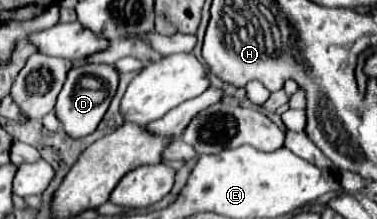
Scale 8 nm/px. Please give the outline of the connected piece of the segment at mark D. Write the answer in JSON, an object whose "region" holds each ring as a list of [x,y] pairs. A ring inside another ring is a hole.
{"region":[[[84,65],[84,67],[70,69],[66,83],[58,95],[56,109],[54,109],[56,117],[62,121],[64,131],[72,139],[82,139],[82,137],[94,133],[94,129],[102,121],[102,117],[116,93],[116,87],[118,87],[118,73],[112,65]]]}

